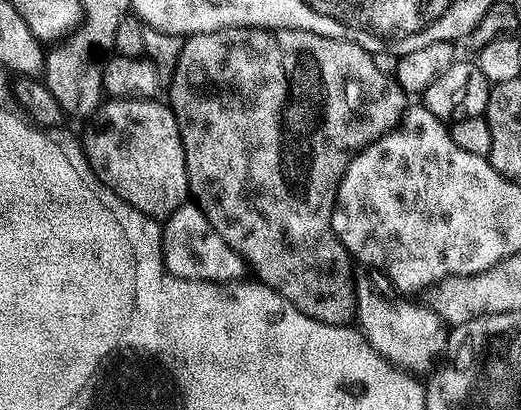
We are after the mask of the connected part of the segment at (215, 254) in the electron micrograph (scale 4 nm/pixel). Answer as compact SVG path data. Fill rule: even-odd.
M192 201L182 203L175 213L164 220L161 228L161 244L165 269L170 275L178 275L181 279L194 279L204 283L236 284L247 275L247 264L219 233L207 221L203 209L199 209Z

